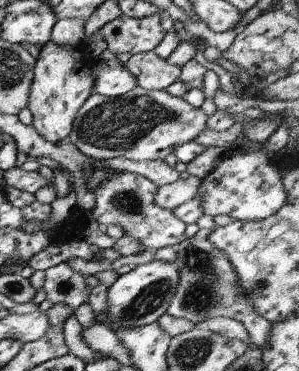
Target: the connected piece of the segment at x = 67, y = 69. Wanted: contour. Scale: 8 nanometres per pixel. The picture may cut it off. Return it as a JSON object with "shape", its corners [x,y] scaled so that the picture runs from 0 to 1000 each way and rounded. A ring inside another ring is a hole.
{"shape":[[[171,102],[114,164],[110,208],[97,232],[87,288],[104,305],[100,337],[154,383],[187,388],[217,377],[234,356],[244,318],[271,280],[308,251],[314,202],[308,199],[311,143],[284,127],[191,121]]]}

